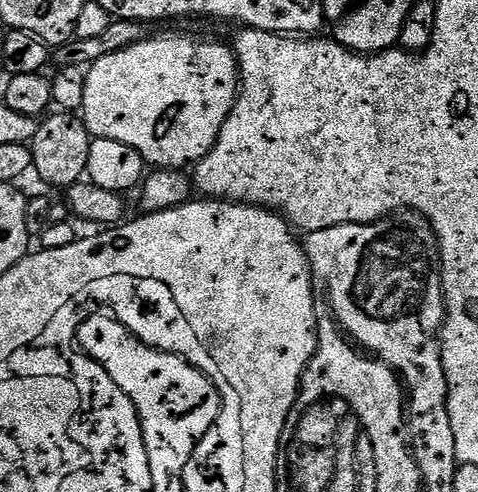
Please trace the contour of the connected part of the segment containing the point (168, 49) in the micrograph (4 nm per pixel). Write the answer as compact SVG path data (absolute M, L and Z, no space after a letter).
M181 33L149 35L131 47L123 47L123 51L103 55L103 59L88 66L85 78L87 87L83 87L79 113L90 134L135 147L146 166L157 171L181 171L184 165L196 166L209 154L219 139L219 131L223 131L223 123L227 123L227 115L231 115L239 88L237 55L228 44L196 41Z

